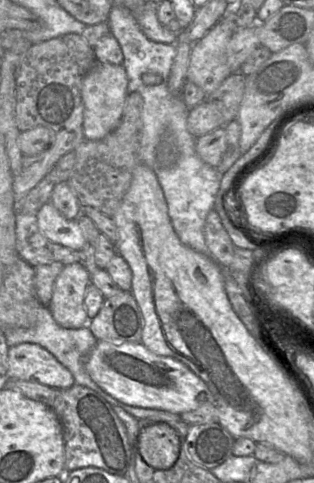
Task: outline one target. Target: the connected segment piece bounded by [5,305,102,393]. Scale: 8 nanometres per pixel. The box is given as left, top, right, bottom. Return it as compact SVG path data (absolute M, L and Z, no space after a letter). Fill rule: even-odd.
M42 305L33 327L10 328L5 331L5 336L10 347L22 343L39 344L39 346L49 351L61 364L70 370L77 384L102 393L86 370L86 363L89 359L90 353L99 342L87 327L79 329L64 329L55 321L49 309Z

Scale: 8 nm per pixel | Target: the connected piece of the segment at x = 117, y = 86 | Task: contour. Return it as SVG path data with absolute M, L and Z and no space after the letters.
M95 62L82 82L84 104L83 132L85 140L97 141L106 137L120 124L128 95L128 77L120 65Z

